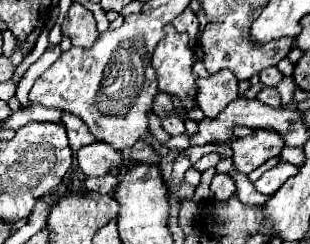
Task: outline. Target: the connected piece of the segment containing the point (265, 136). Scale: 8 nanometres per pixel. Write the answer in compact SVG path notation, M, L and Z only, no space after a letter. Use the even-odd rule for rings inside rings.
M255 129L251 135L243 139L235 139L231 143L233 149L233 165L237 171L249 175L253 169L261 167L271 157L277 157L285 147L283 137L271 129Z

